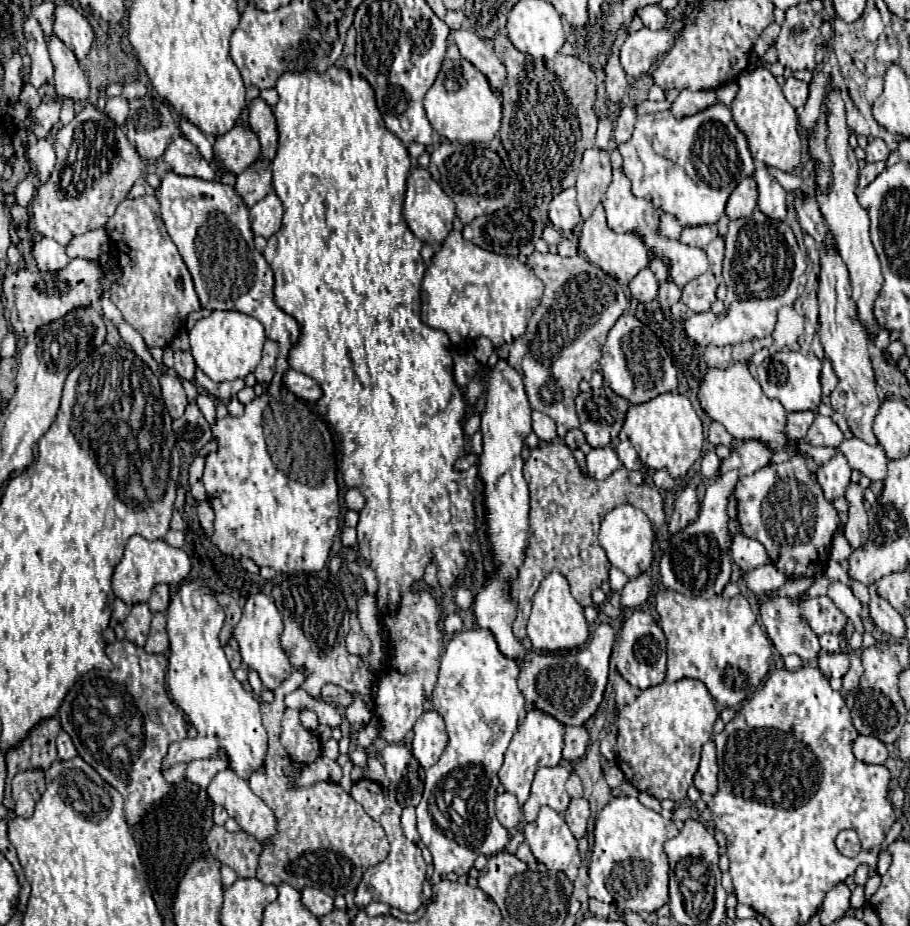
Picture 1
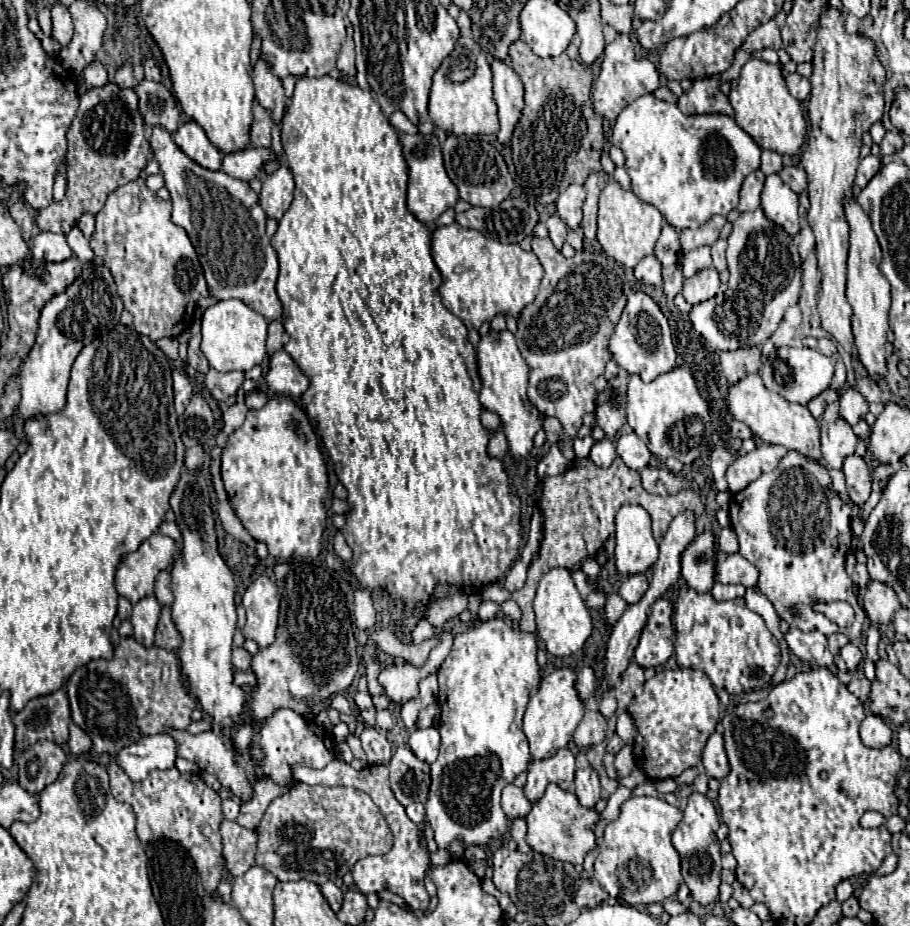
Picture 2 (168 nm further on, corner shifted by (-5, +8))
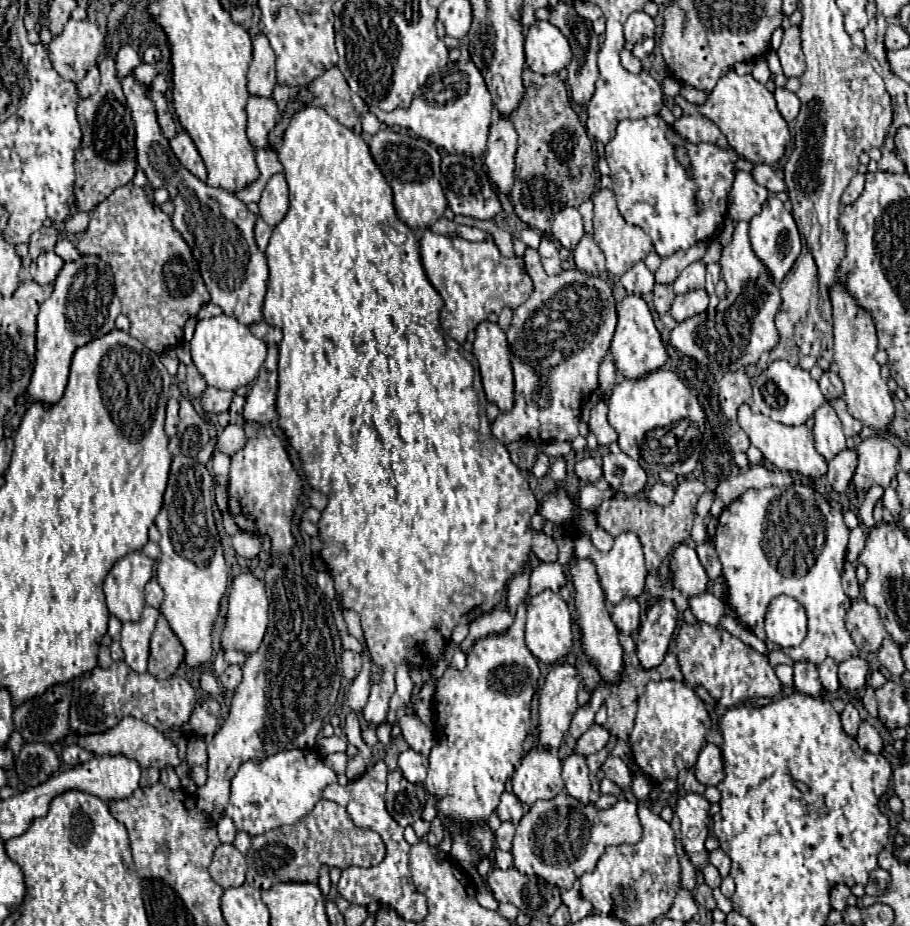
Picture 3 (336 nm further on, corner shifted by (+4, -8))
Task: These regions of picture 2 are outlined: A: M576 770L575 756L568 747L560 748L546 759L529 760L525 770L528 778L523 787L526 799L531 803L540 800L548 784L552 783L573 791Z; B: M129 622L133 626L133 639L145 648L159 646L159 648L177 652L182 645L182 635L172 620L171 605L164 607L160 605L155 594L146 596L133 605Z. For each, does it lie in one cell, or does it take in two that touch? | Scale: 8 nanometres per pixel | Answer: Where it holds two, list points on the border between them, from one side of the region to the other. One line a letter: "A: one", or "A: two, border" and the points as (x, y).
A: one
B: two, border (162, 606), (154, 633), (155, 645)

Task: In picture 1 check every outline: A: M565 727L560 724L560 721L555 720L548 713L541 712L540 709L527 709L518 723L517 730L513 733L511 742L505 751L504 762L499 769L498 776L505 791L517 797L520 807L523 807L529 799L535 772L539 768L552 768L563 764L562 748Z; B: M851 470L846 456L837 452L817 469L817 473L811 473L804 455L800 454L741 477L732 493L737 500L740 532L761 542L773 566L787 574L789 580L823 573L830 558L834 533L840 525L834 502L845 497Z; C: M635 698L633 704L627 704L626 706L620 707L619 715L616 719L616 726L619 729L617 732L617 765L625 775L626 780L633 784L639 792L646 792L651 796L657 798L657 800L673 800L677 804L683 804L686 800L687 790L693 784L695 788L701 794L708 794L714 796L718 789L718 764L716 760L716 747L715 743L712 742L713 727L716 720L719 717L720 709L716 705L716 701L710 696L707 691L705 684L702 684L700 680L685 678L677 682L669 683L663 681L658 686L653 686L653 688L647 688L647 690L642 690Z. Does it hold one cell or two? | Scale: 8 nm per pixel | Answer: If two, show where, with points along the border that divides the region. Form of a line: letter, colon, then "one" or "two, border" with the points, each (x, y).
A: one
B: two, border (816, 473), (815, 477), (820, 485), (823, 496), (833, 503)
C: two, border (711, 740), (701, 749), (698, 765), (693, 776), (693, 783)

